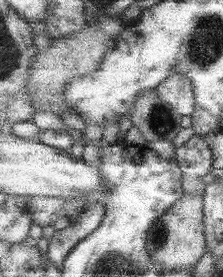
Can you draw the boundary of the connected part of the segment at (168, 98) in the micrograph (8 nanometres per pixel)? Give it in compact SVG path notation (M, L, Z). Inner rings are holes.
M183 74L167 78L157 88L158 95L180 115L191 116L195 110L195 93L192 80Z

